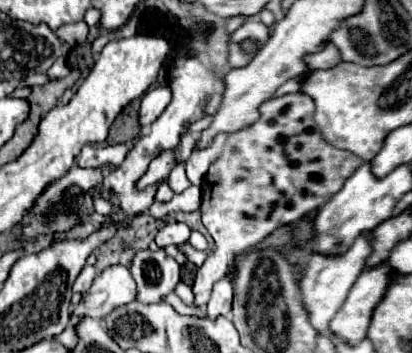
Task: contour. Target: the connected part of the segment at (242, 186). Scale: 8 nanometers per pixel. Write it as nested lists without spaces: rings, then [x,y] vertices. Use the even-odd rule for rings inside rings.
[[[301,91],[271,97],[271,101],[259,109],[259,121],[233,133],[227,139],[221,159],[209,167],[201,185],[201,215],[217,249],[197,271],[193,303],[203,305],[209,301],[213,283],[225,275],[225,269],[235,255],[243,255],[281,225],[293,223],[313,209],[323,207],[325,201],[315,199],[335,195],[343,187],[343,181],[363,165],[351,151],[335,149],[323,141],[313,121],[313,113],[313,99]]]

